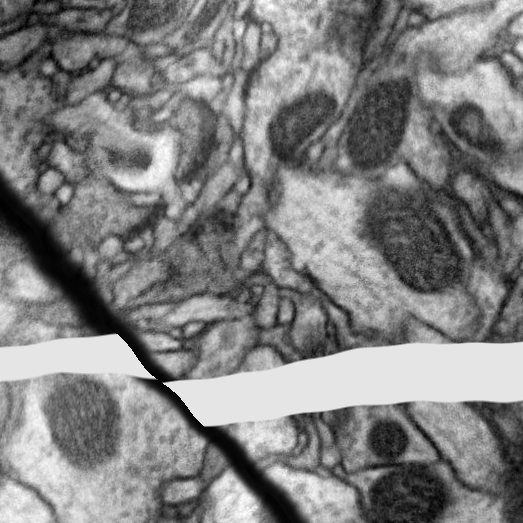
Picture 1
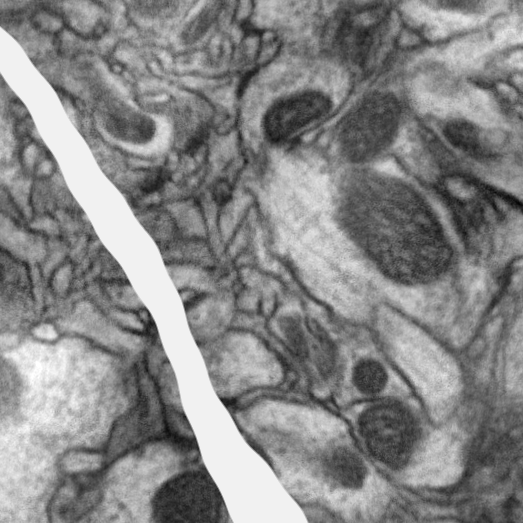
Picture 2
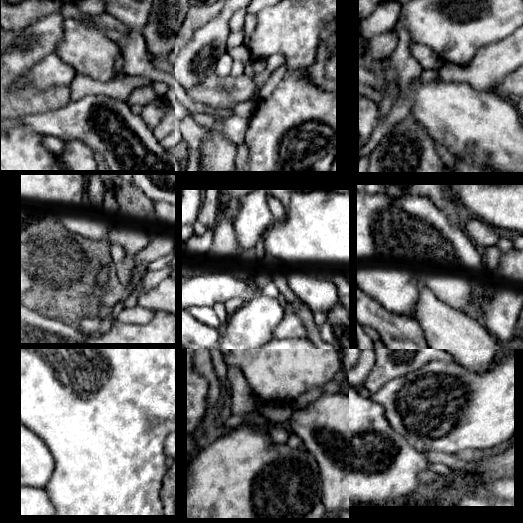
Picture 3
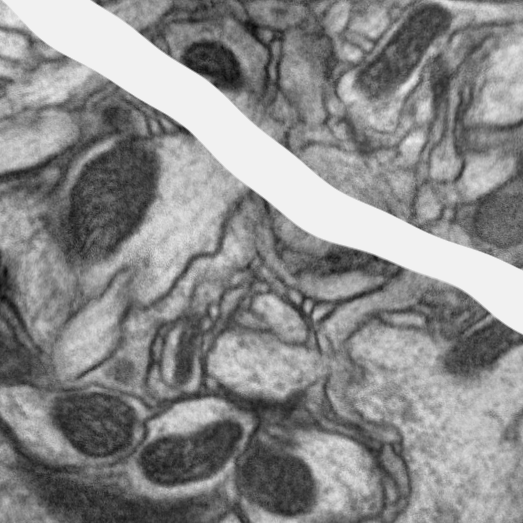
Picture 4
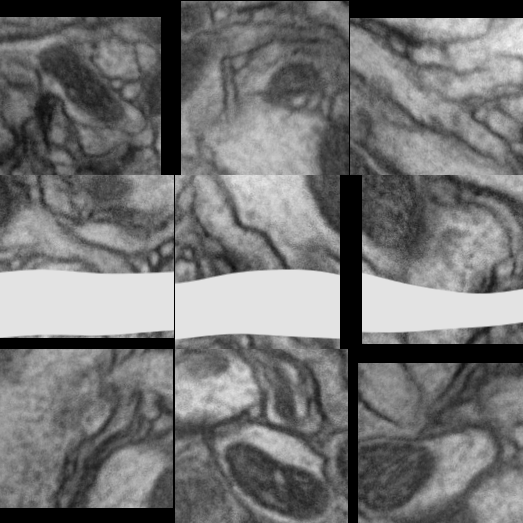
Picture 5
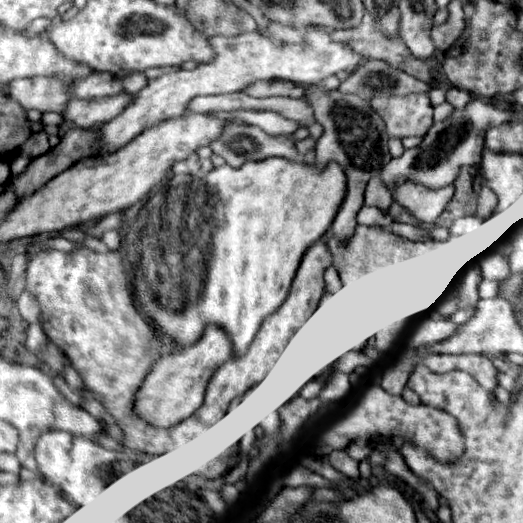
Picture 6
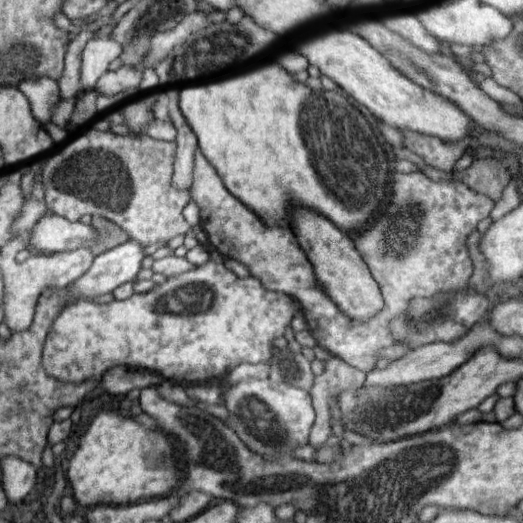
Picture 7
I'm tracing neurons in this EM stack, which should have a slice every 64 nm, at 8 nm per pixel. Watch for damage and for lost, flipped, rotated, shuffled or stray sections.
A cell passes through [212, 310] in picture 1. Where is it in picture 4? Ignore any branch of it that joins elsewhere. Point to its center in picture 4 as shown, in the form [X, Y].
[335, 288]

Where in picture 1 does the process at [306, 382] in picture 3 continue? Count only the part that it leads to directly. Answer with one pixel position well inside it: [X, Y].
[262, 429]

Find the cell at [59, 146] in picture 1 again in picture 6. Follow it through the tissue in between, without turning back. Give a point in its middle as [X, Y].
[514, 137]

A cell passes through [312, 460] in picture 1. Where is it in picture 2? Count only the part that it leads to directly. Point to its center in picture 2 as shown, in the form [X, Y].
[282, 351]

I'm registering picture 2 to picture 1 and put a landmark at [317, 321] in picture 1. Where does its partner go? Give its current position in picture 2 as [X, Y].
[297, 315]

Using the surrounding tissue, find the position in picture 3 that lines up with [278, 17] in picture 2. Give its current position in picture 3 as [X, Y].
[281, 42]

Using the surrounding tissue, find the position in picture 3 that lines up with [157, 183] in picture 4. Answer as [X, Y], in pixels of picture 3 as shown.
[364, 242]

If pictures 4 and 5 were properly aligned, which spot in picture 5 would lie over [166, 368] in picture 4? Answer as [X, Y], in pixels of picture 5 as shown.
[302, 404]

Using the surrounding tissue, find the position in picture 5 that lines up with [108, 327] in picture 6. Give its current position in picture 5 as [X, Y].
[433, 268]

